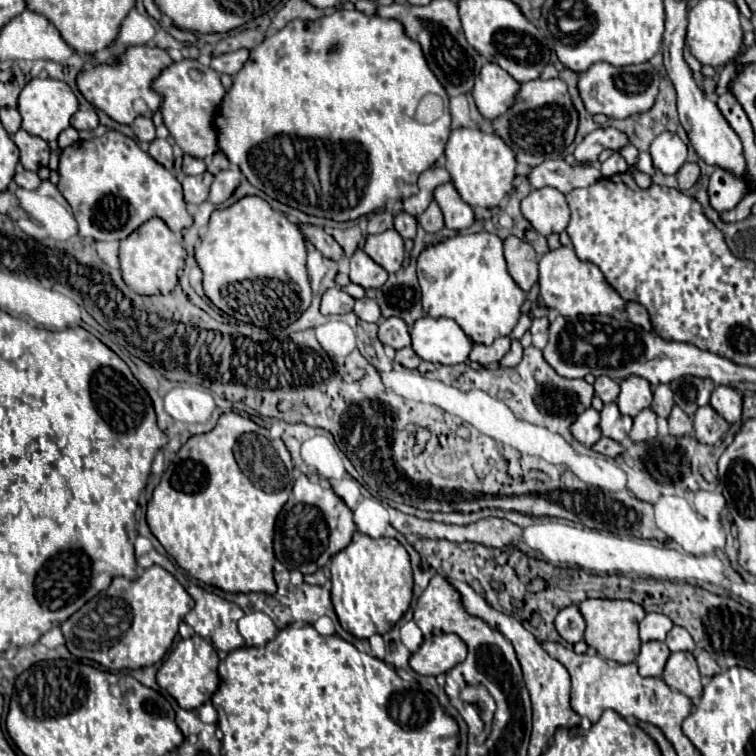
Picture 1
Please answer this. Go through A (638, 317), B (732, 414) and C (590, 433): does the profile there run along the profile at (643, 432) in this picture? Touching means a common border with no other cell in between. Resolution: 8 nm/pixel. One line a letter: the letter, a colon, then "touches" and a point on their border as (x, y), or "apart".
A: apart
B: apart
C: apart

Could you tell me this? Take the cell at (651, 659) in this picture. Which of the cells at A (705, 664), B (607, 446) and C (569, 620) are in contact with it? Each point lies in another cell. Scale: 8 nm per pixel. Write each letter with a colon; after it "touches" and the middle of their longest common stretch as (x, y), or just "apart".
A: apart
B: apart
C: apart

